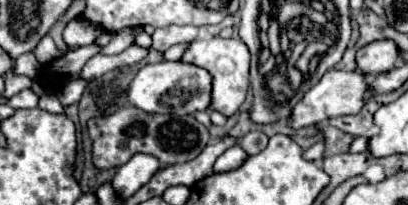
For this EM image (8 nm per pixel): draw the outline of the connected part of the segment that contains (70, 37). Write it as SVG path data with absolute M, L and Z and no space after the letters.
M79 16L79 18L73 18L67 24L67 28L63 32L63 40L67 42L67 46L77 48L77 46L85 46L85 44L95 42L95 38L101 36L103 32L105 32L103 28L99 28L97 24L93 24L93 22Z

